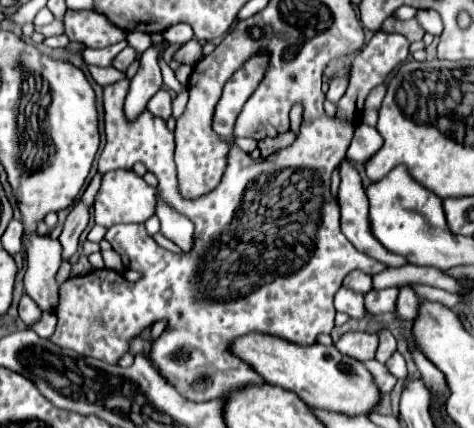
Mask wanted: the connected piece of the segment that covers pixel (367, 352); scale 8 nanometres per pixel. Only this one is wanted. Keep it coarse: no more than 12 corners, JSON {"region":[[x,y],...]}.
{"region":[[348,332],[336,348],[366,362],[376,354],[378,336]]}

